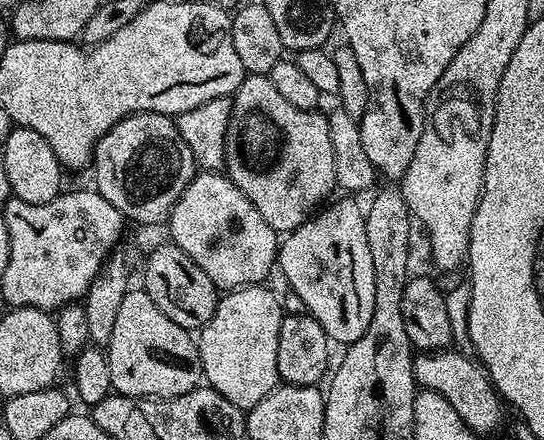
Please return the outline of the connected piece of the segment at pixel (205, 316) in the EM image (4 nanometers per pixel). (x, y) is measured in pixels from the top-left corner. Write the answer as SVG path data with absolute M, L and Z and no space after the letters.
M173 243L165 244L156 246L146 261L146 293L152 303L156 303L168 319L172 319L172 323L191 331L200 331L216 311L220 290L181 247Z

